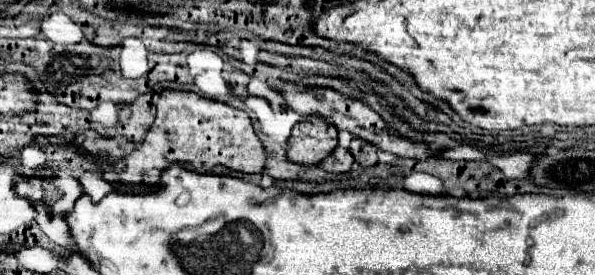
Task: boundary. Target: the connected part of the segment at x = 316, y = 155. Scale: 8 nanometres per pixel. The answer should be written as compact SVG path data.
M306 117L292 129L286 143L288 161L298 165L322 163L338 145L338 131L322 117Z

